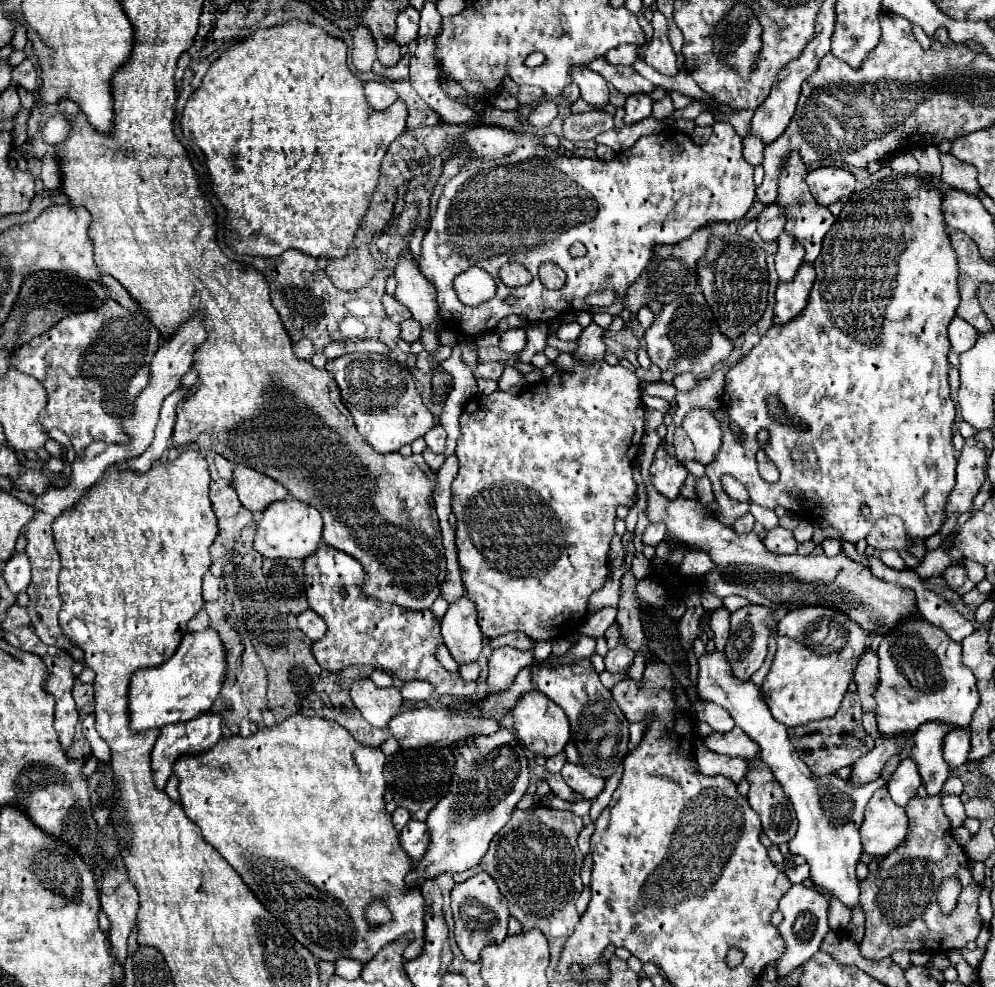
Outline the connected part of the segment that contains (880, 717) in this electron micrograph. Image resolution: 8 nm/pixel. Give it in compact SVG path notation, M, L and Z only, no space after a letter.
M923 616L901 620L883 636L879 650L879 686L875 690L877 728L881 736L901 732L913 734L923 722L941 720L967 728L979 704L973 672L961 660L961 644L951 640L945 630L933 626Z

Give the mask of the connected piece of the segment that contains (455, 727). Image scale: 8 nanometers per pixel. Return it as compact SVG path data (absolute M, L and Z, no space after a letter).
M417 708L417 710L407 710L407 712L393 716L393 720L389 720L389 730L403 748L425 748L425 746L447 746L457 740L465 740L473 732L493 734L499 730L499 722L493 718L473 720L473 718L465 718L465 716L449 716L443 708L441 710Z

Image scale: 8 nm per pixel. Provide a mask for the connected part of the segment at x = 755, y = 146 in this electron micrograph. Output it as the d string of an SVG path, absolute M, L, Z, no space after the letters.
M747 134L747 136L743 138L743 156L745 156L745 160L747 160L751 166L757 166L757 164L763 162L763 148L765 148L765 144L759 142L759 140L757 140L755 136L751 136L751 134Z

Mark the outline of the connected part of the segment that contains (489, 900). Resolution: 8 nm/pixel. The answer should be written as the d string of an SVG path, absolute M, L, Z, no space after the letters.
M485 872L475 874L461 884L455 884L455 888L451 890L451 910L455 920L455 940L467 960L479 960L479 952L483 950L483 946L493 942L499 944L507 936L509 910L505 904L505 896L501 896L493 878Z

